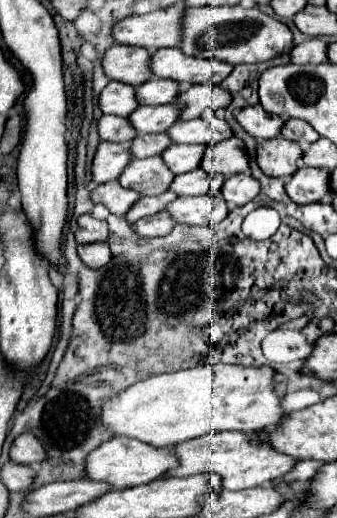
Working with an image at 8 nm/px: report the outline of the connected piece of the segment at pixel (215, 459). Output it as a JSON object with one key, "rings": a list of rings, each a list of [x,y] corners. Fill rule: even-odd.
{"rings":[[[209,433],[197,439],[189,439],[185,443],[175,445],[171,451],[175,453],[179,465],[171,471],[167,471],[167,477],[189,477],[197,473],[213,473],[221,477],[221,487],[239,491],[239,489],[249,489],[249,487],[261,487],[269,485],[273,479],[285,475],[297,459],[273,451],[267,443],[261,445],[251,445],[249,443],[251,435],[247,433]]]}

